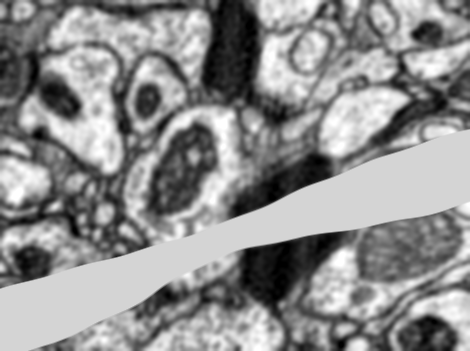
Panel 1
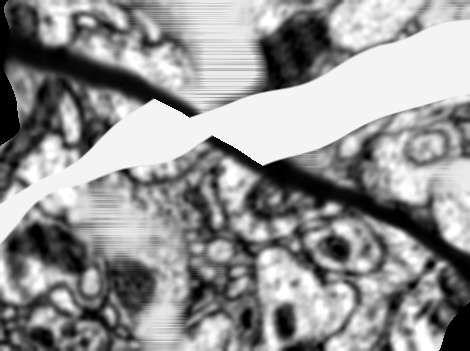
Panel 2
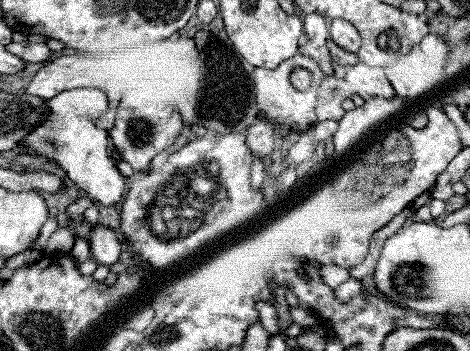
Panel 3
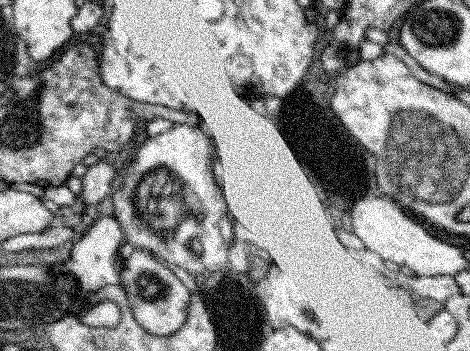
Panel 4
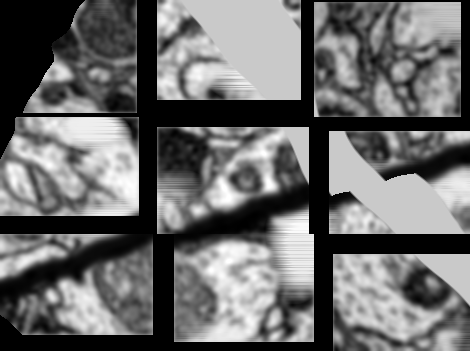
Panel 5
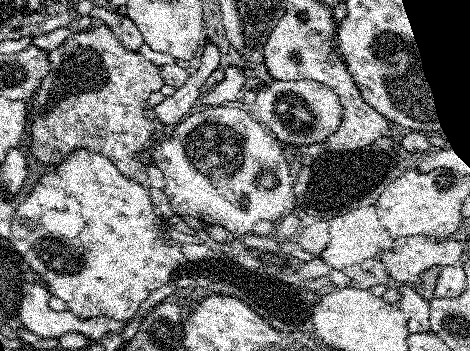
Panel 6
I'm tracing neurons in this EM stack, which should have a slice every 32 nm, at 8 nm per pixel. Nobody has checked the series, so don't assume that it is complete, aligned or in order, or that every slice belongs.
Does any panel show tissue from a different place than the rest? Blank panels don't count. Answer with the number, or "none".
none

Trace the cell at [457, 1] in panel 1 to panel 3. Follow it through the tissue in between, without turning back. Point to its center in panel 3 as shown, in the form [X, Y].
[415, 6]

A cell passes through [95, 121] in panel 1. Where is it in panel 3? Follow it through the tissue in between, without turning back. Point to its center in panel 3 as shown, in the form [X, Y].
[70, 138]

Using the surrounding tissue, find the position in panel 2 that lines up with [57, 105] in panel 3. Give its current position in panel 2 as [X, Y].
[322, 326]

